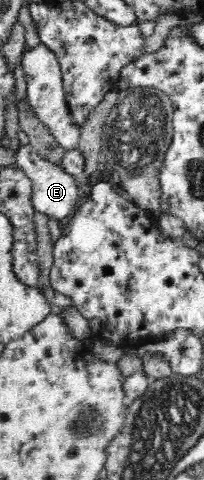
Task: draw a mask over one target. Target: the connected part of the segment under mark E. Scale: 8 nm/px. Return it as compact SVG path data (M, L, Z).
M31 145L21 146L18 149L17 161L20 171L32 181L35 210L46 214L49 219L57 219L62 222L68 219L68 215L74 215L75 205L79 199L79 185L73 174L67 172L61 163L43 158L37 150L31 148Z

